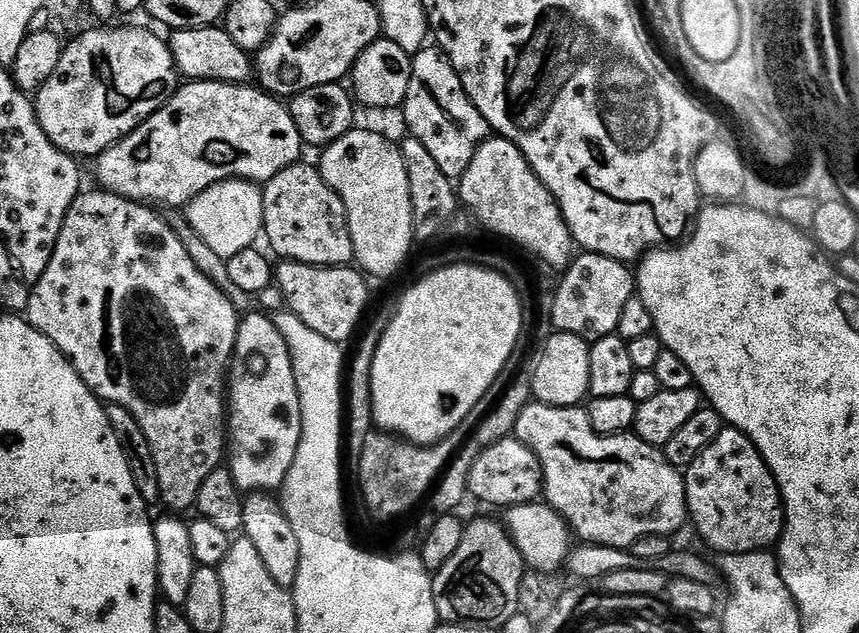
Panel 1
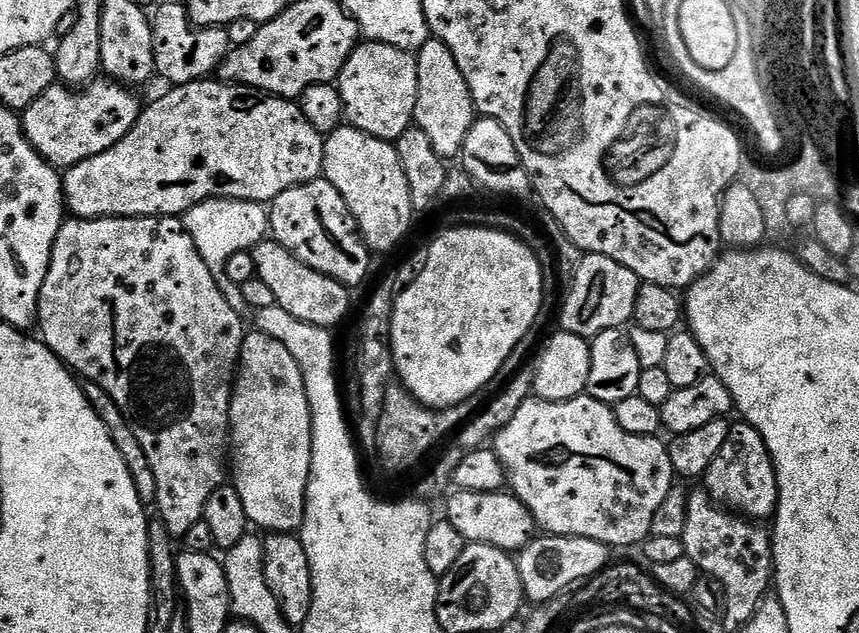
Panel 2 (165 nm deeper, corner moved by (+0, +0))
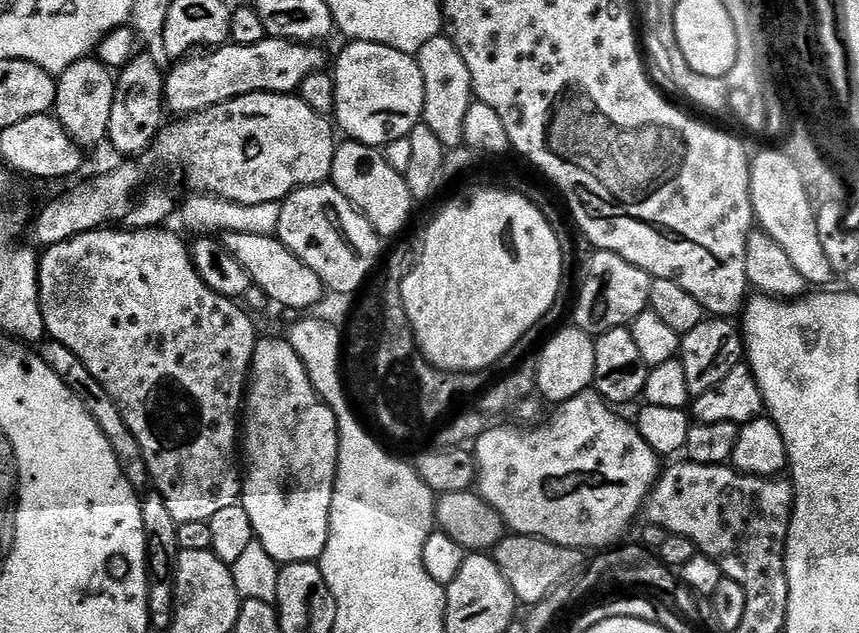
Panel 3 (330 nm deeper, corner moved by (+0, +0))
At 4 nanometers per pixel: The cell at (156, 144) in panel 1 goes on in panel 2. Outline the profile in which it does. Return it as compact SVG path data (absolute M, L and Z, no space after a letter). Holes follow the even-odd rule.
M216 78L195 80L189 84L177 84L167 89L165 96L160 96L152 105L145 107L136 120L136 125L129 130L110 150L98 154L94 158L86 158L78 162L73 168L63 173L64 202L67 211L73 217L82 220L101 220L107 216L174 216L183 217L194 206L204 200L253 200L267 205L278 198L286 190L299 184L308 184L311 180L321 179L324 170L324 142L325 137L302 114L299 103L283 96L269 96L266 92L258 92L255 88L245 88L242 84L229 84Z

